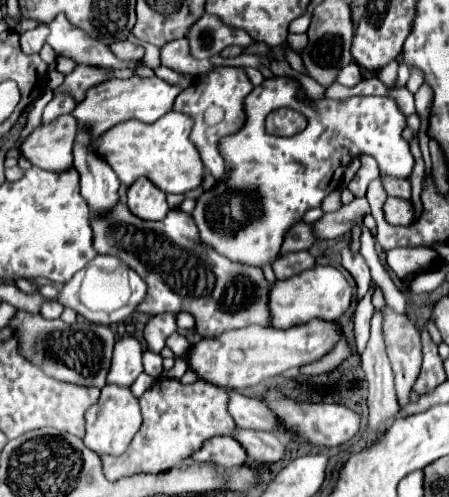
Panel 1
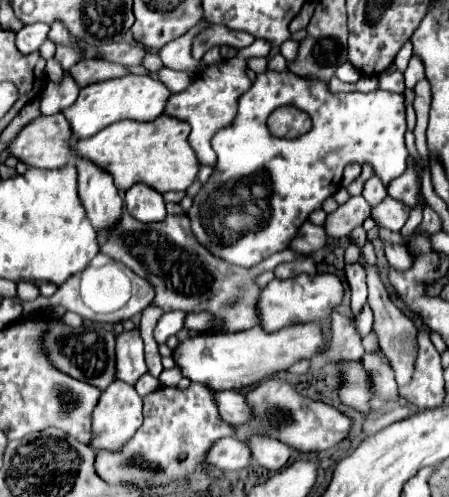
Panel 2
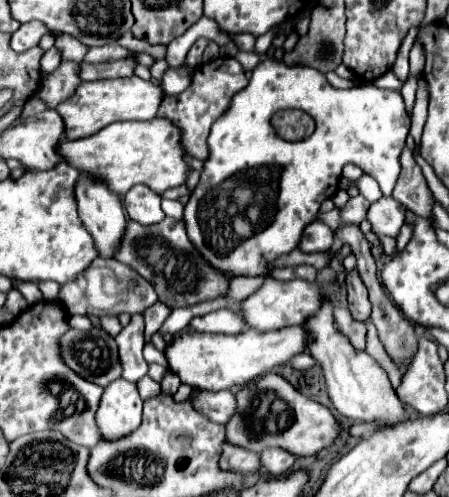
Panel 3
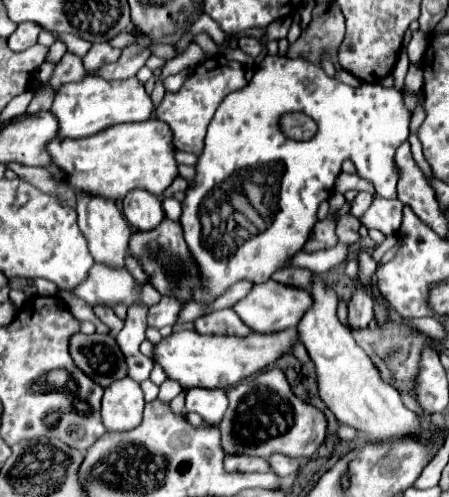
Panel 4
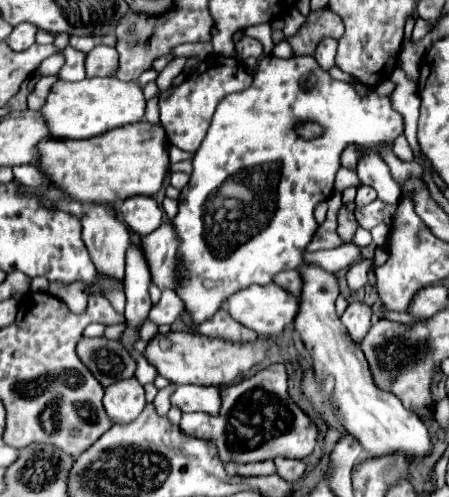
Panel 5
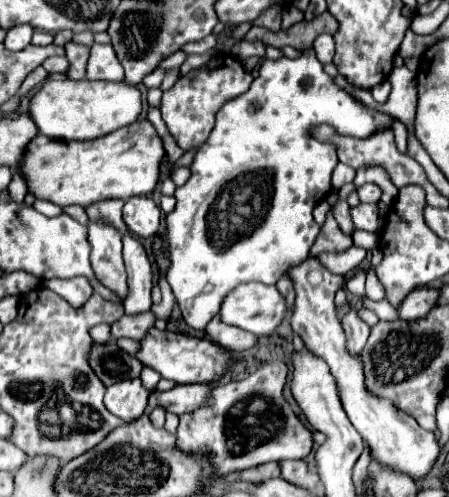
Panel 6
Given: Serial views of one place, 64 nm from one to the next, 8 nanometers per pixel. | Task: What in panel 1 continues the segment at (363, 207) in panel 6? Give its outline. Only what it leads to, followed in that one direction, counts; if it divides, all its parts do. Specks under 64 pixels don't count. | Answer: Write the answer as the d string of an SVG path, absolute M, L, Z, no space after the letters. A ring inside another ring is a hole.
M388 198L384 204L384 214L390 224L408 226L414 222L414 204L412 204L412 200Z

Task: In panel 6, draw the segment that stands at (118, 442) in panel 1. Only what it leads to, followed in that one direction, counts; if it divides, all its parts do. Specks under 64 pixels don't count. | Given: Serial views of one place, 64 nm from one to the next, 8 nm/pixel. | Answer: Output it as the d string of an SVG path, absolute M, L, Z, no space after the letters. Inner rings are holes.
M140 378L134 380L122 380L106 388L104 404L108 412L122 418L124 422L136 420L140 414L144 414L148 404L150 392L142 386Z

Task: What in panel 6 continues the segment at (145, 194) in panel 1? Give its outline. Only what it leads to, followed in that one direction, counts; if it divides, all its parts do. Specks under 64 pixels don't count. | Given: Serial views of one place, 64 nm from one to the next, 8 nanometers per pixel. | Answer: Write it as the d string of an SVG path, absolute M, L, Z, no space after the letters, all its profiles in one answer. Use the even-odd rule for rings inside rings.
M134 196L124 204L124 222L126 226L142 236L142 238L150 238L158 232L160 226L160 208L156 206L156 202L148 196Z

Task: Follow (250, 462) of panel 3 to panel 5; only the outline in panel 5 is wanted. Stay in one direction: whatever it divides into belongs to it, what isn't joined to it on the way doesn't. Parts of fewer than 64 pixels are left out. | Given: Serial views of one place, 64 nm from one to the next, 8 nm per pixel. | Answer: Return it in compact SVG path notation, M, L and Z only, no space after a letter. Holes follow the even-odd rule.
M264 460L264 462L256 462L256 464L226 464L226 472L228 474L240 474L240 476L268 476L274 474L274 462L272 460Z

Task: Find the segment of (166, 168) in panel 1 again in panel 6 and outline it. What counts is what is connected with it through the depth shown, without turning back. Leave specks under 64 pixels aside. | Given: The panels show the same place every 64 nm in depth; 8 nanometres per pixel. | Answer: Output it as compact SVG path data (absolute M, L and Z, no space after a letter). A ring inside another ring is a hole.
M138 120L128 128L118 128L100 140L88 142L62 142L36 136L36 140L28 144L22 170L36 198L46 198L62 208L68 204L88 208L100 200L148 196L158 184L164 156L166 152L156 128L148 120Z

